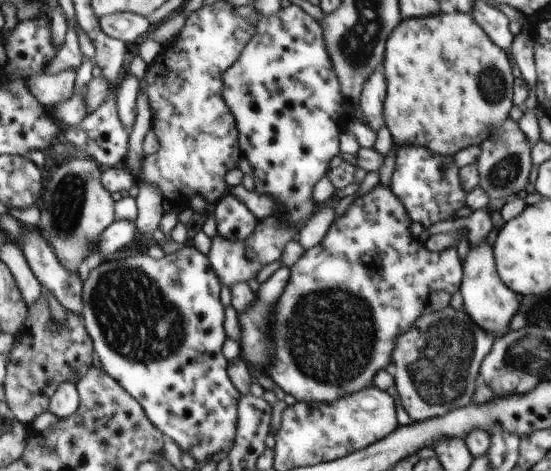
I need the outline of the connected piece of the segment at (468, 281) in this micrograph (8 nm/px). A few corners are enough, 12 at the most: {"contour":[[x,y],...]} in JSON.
{"contour":[[470,248],[459,287],[473,322],[501,338],[519,296],[499,278],[493,248]]}

